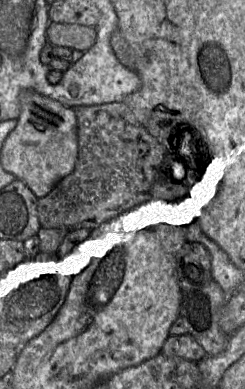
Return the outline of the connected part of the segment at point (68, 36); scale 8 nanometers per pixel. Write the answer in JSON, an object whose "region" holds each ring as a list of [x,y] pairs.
{"region":[[[50,22],[46,29],[47,42],[52,46],[67,47],[86,52],[95,43],[96,27]]]}

